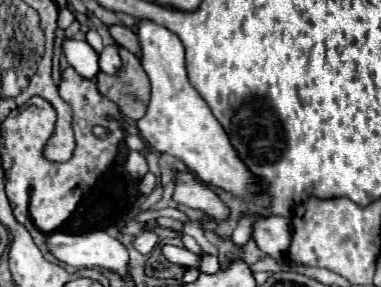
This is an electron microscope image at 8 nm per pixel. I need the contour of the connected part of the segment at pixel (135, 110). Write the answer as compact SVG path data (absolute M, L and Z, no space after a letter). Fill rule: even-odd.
M120 47L122 55L122 73L118 77L110 77L106 73L96 75L98 93L114 101L120 113L126 119L138 121L146 113L148 95L150 95L150 81L138 61L138 57L124 47Z

